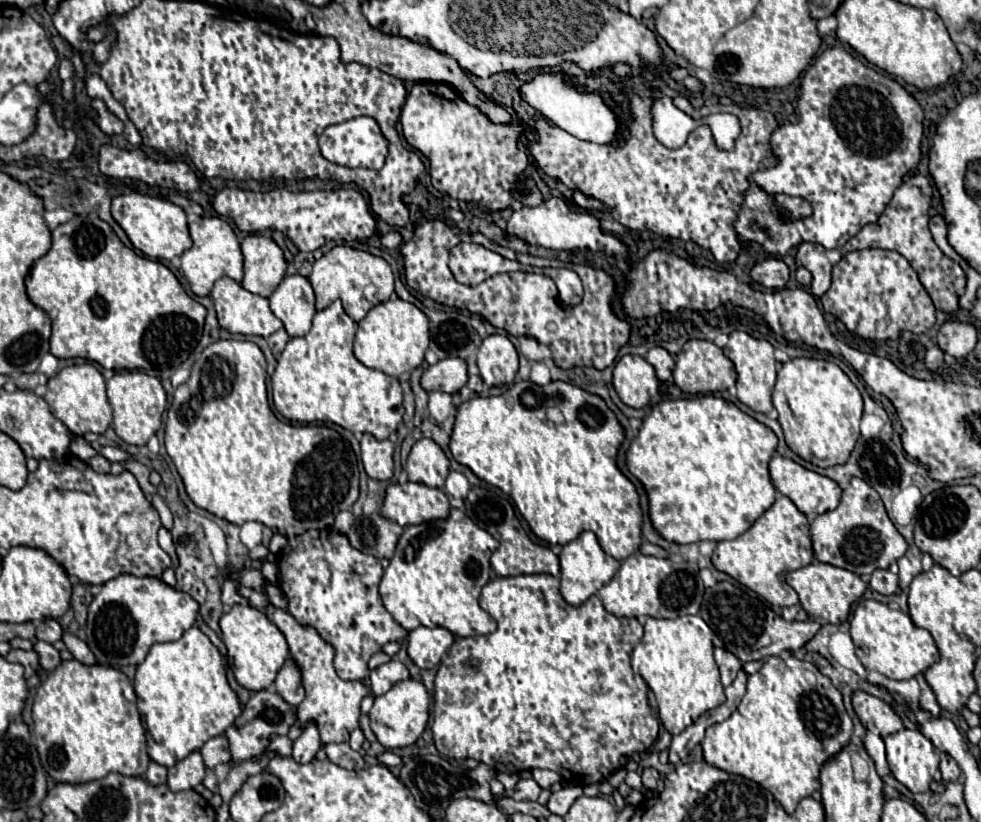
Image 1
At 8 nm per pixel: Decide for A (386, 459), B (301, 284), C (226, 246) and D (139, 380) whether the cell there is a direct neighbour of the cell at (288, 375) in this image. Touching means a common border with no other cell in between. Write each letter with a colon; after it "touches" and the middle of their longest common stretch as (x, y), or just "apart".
A: touches (374, 436)
B: touches (308, 331)
C: apart
D: apart

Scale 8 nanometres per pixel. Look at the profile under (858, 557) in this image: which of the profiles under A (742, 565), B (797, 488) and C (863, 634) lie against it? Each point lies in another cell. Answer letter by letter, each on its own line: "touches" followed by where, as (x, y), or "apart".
A: touches (810, 540)
B: touches (829, 510)
C: apart

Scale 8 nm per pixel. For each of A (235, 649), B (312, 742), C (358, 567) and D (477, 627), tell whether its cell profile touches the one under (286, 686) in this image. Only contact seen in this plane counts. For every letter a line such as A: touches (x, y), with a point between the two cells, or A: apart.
A: touches (278, 672)
B: apart
C: apart
D: apart

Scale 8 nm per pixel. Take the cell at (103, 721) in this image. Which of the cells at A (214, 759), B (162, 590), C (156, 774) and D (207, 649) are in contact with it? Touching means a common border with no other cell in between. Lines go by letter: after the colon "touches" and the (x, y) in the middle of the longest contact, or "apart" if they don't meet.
A: apart
B: touches (108, 665)
C: touches (146, 769)
D: touches (141, 719)

